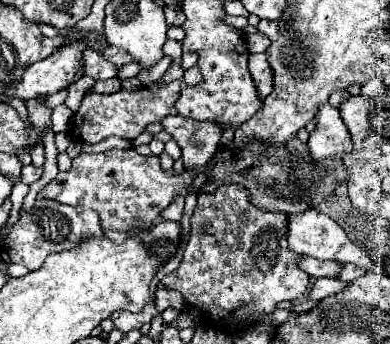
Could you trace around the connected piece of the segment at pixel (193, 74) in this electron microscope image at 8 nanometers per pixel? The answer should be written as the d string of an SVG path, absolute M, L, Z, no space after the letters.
M192 66L184 72L184 76L180 80L168 82L168 86L164 84L160 90L152 92L148 88L140 88L136 92L128 92L128 90L120 90L112 96L108 94L88 94L82 100L80 110L74 116L74 134L78 140L88 142L88 144L96 144L104 138L108 138L110 134L126 138L126 140L134 140L138 134L142 134L146 130L146 126L150 122L160 122L166 116L174 116L176 114L176 100L180 98L180 92L188 86L196 86L202 82L202 74L198 70L198 66Z

